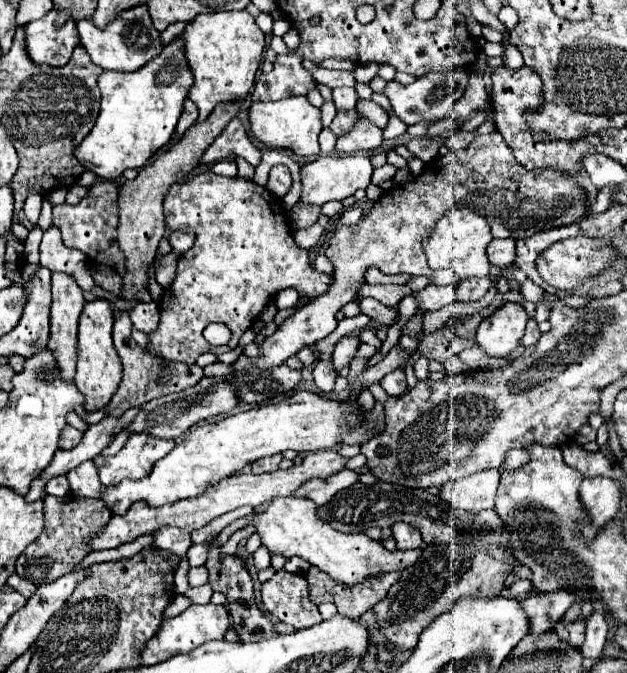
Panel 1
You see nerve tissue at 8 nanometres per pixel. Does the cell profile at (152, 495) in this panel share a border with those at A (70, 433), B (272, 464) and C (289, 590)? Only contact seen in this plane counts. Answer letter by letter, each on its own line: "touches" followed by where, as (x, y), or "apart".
A: apart
B: touches (266, 456)
C: apart

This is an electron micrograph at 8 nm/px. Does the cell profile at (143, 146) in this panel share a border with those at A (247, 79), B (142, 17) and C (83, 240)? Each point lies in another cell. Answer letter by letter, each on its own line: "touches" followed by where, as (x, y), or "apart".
A: touches (188, 65)
B: touches (139, 67)
C: touches (104, 179)

